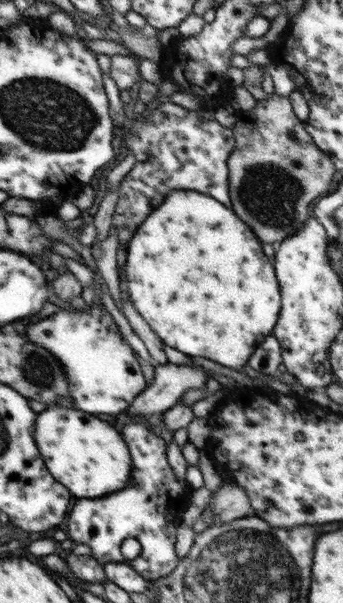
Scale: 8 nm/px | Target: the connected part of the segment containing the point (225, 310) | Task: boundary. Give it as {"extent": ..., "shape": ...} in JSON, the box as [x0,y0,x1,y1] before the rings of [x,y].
{"extent":[126,191,280,373],"shape":[[[172,191],[172,193],[168,193],[164,203],[146,217],[146,221],[140,225],[136,237],[128,243],[126,277],[128,277],[128,291],[130,291],[130,299],[132,299],[134,307],[140,311],[140,315],[148,321],[148,325],[156,331],[156,335],[168,347],[174,347],[174,349],[190,355],[190,357],[206,357],[206,359],[218,361],[218,363],[242,373],[245,373],[244,365],[246,365],[248,357],[252,355],[252,351],[256,349],[256,345],[260,345],[264,341],[264,337],[272,333],[272,327],[276,325],[278,311],[280,311],[280,287],[278,287],[278,281],[274,275],[274,265],[264,255],[260,241],[256,245],[256,235],[226,205],[222,205],[216,199],[206,197],[202,193],[194,193],[194,191]]]}

